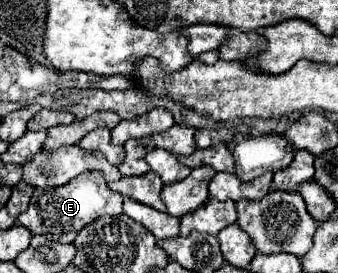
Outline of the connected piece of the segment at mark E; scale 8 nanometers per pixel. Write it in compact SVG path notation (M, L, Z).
M87 171L59 189L35 189L29 209L19 215L19 223L27 227L33 235L51 237L51 241L59 243L73 243L75 235L87 223L95 221L101 215L119 213L123 213L123 195L111 191L99 171Z

